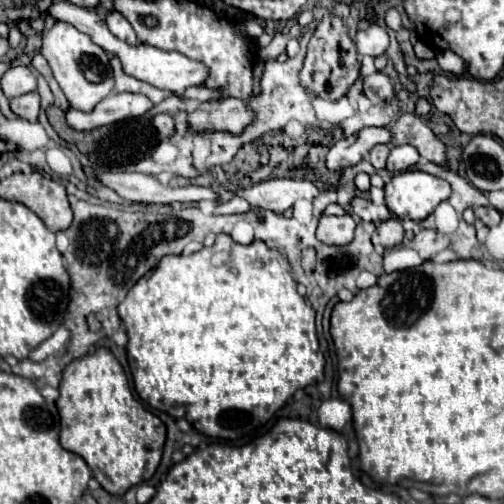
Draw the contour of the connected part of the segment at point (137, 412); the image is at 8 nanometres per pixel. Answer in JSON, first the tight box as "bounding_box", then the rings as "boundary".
{"bounding_box":[58,347,166,495],"boundary":[[[98,347],[94,353],[70,361],[62,371],[58,391],[60,445],[80,455],[108,493],[124,495],[130,487],[154,475],[162,457],[166,427],[134,399],[124,369],[110,349]]]}

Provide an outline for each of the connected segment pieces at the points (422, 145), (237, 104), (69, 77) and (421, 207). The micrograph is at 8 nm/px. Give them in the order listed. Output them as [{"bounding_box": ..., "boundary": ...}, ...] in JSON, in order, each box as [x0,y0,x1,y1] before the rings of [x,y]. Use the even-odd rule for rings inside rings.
[{"bounding_box":[392,113,446,163],"boundary":[[[404,113],[392,127],[392,143],[394,145],[414,145],[422,157],[432,163],[446,163],[446,145],[432,133],[432,129],[414,113]]]},{"bounding_box":[188,99,254,133],"boundary":[[[222,99],[202,103],[190,113],[188,123],[194,131],[232,131],[240,133],[248,123],[252,123],[254,113],[240,99]]]},{"bounding_box":[40,21,114,113],"boundary":[[[56,21],[42,39],[42,49],[40,53],[48,61],[54,79],[66,93],[70,105],[78,111],[90,113],[104,97],[112,93],[114,87],[114,77],[112,77],[112,67],[108,61],[108,55],[102,47],[98,47],[86,33],[78,31],[76,27]]]},{"bounding_box":[384,171,452,221],"boundary":[[[424,171],[394,173],[384,189],[388,209],[402,221],[424,221],[452,193],[448,181]]]}]

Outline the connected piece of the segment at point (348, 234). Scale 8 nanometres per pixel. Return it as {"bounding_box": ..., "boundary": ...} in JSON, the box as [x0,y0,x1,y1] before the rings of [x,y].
{"bounding_box":[316,213,356,245],"boundary":[[[348,213],[342,215],[342,217],[322,215],[320,221],[318,221],[316,237],[322,243],[328,243],[328,245],[344,245],[344,243],[352,241],[354,227],[356,227],[356,221]]]}

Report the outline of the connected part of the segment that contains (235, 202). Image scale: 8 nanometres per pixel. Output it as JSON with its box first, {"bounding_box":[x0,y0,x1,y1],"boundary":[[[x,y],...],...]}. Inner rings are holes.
{"bounding_box":[214,197,252,213],"boundary":[[[234,197],[230,203],[224,203],[224,205],[218,205],[218,207],[214,207],[214,213],[246,213],[246,211],[250,211],[252,207],[250,207],[250,203],[246,201],[246,199],[240,199],[240,197]]]}

